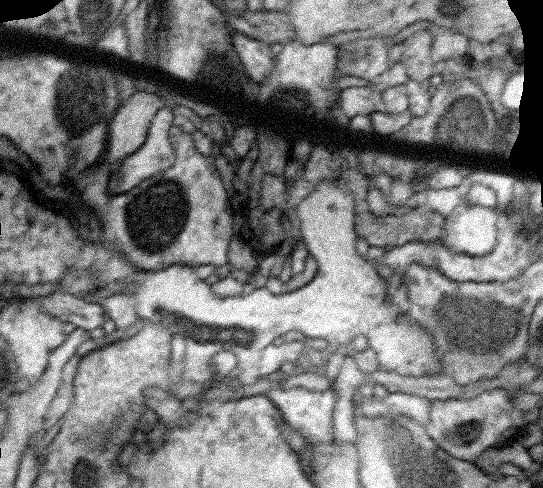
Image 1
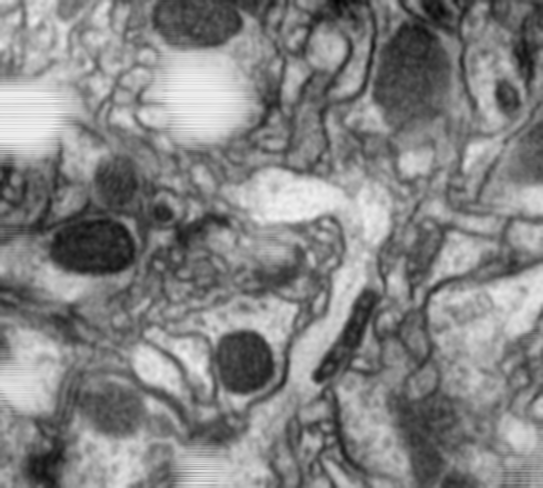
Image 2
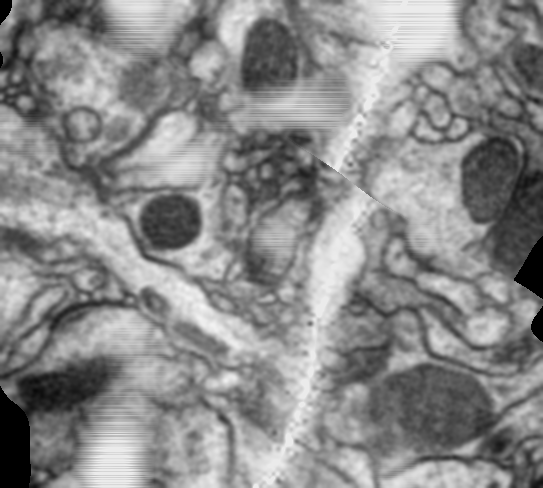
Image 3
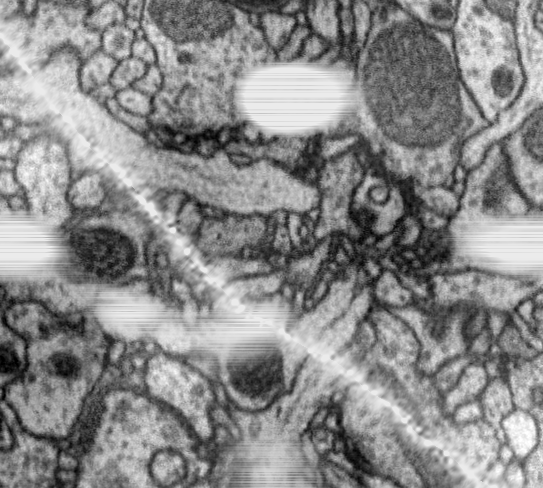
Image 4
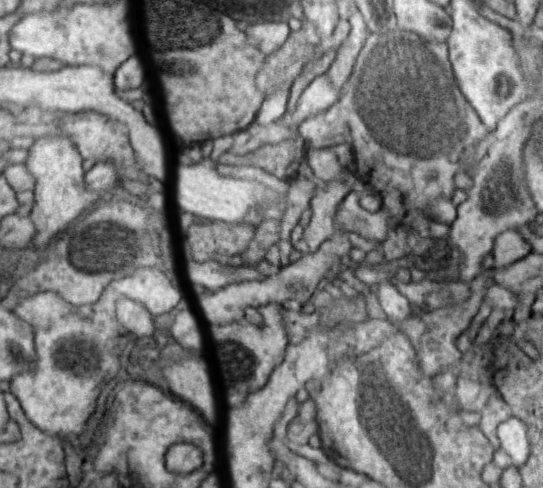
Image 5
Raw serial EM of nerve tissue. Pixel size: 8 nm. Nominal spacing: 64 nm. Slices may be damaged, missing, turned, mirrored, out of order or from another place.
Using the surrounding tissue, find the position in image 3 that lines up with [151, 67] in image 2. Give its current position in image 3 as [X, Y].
[448, 128]

